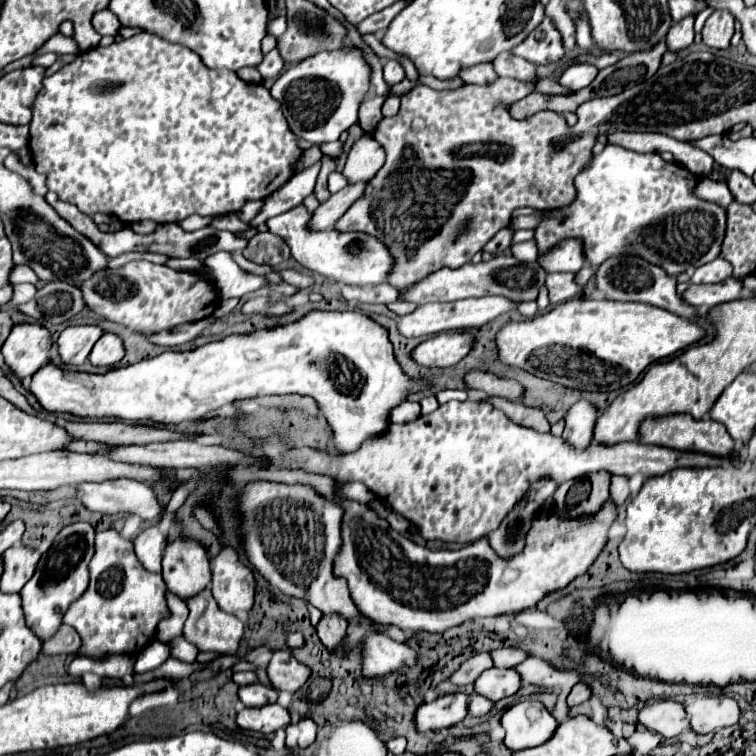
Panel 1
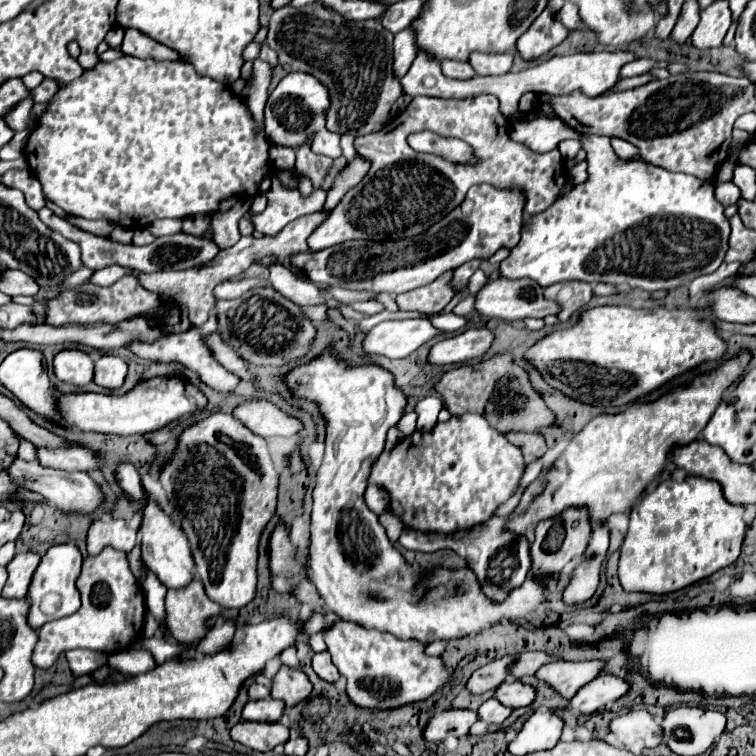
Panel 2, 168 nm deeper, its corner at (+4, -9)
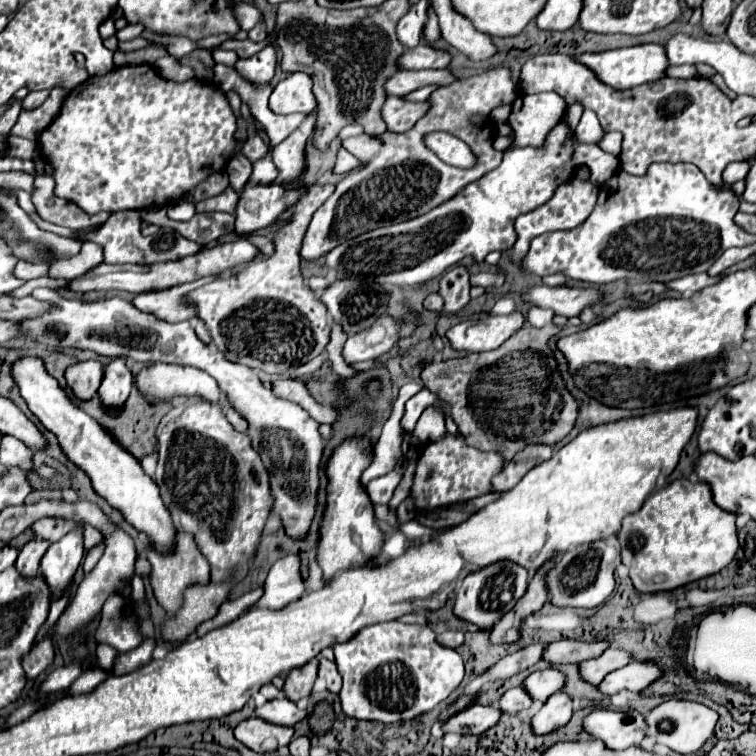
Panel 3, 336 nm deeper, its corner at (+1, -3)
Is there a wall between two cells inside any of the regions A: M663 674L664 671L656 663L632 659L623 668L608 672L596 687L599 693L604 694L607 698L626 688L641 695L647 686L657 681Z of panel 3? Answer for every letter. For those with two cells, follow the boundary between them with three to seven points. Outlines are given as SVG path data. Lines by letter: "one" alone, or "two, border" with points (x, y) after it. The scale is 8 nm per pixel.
A: one

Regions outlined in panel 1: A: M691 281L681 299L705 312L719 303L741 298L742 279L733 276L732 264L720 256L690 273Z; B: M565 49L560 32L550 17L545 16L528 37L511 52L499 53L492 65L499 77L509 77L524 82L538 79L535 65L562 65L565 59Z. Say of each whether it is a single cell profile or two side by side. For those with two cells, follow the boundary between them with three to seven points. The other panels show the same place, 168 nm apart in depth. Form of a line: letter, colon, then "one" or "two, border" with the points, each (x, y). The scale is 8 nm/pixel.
A: two, border (732, 276), (728, 276), (719, 282), (690, 283)
B: two, border (511, 53), (521, 56), (534, 66)

